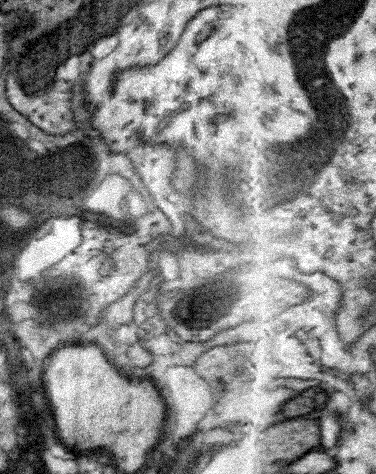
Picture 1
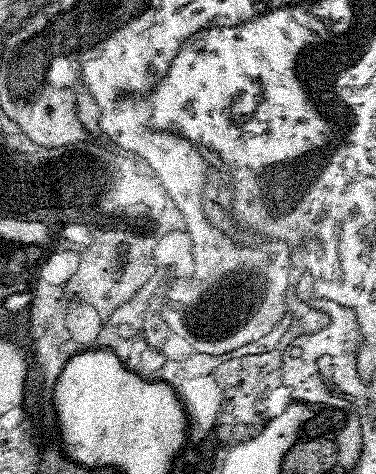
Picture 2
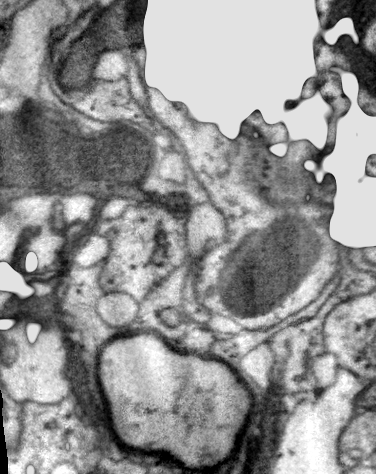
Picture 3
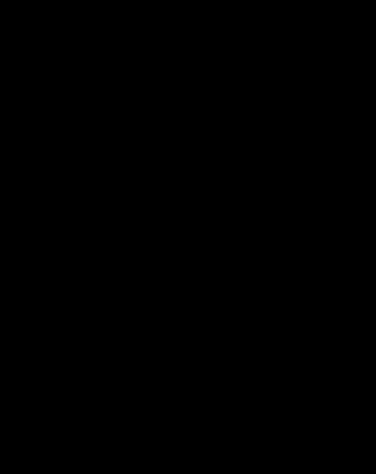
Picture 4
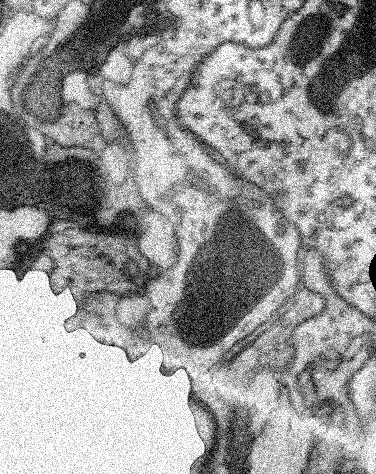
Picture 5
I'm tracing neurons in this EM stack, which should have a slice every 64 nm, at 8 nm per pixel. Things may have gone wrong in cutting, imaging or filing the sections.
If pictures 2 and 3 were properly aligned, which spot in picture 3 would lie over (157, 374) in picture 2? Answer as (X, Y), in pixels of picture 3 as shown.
(209, 355)

